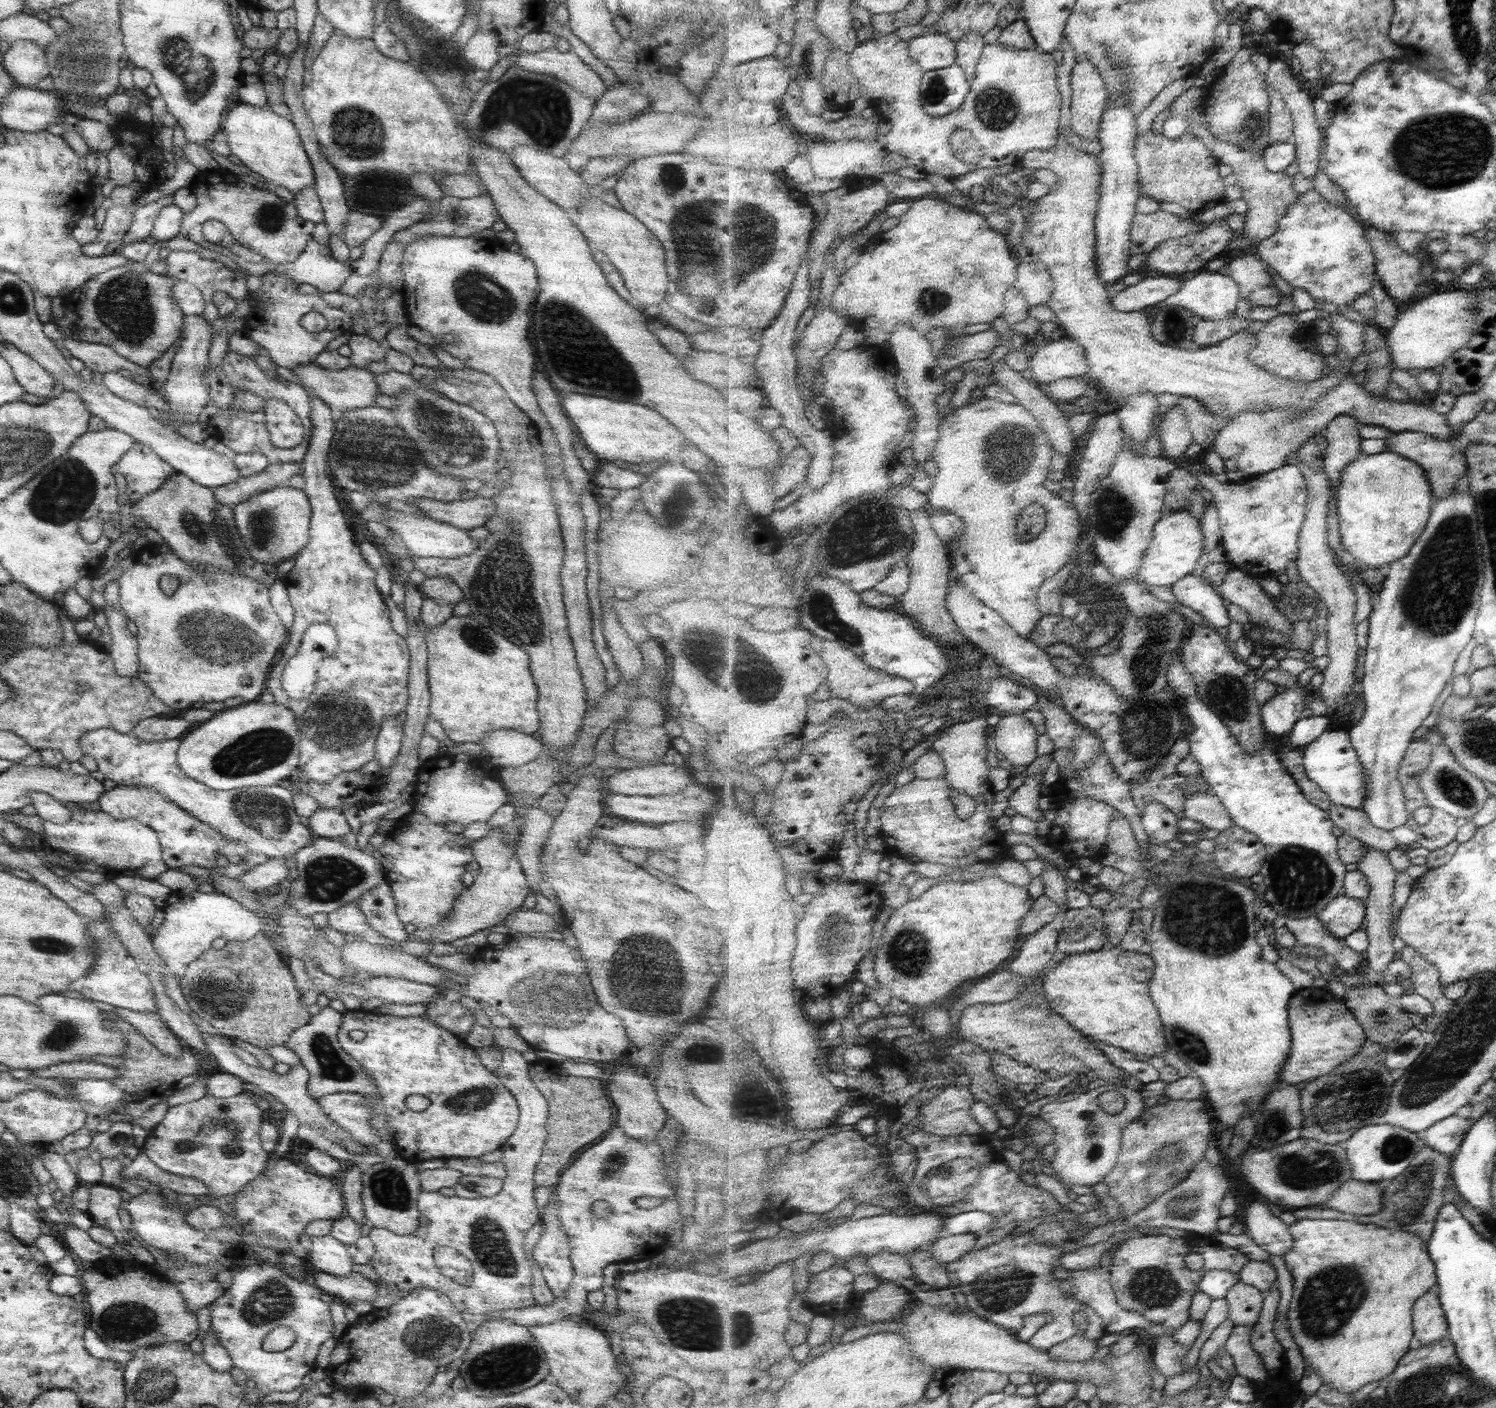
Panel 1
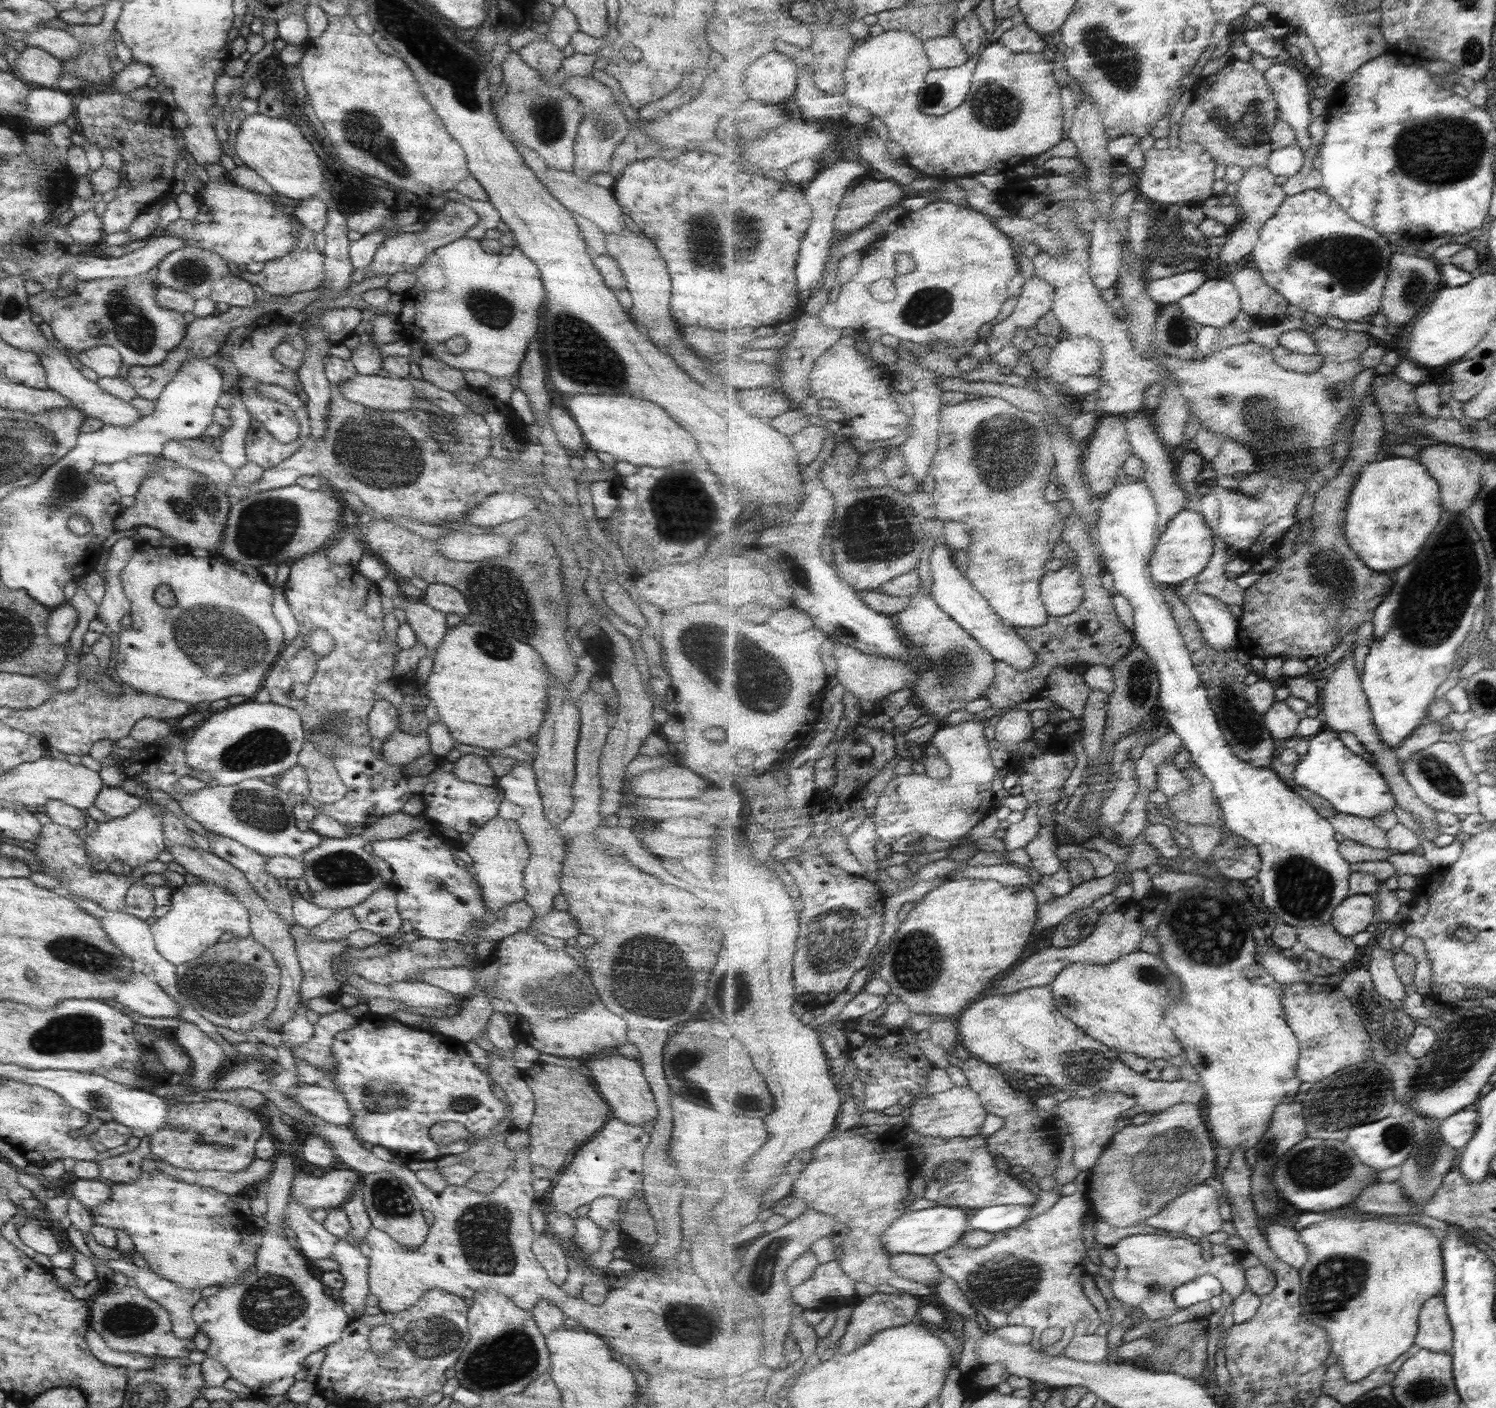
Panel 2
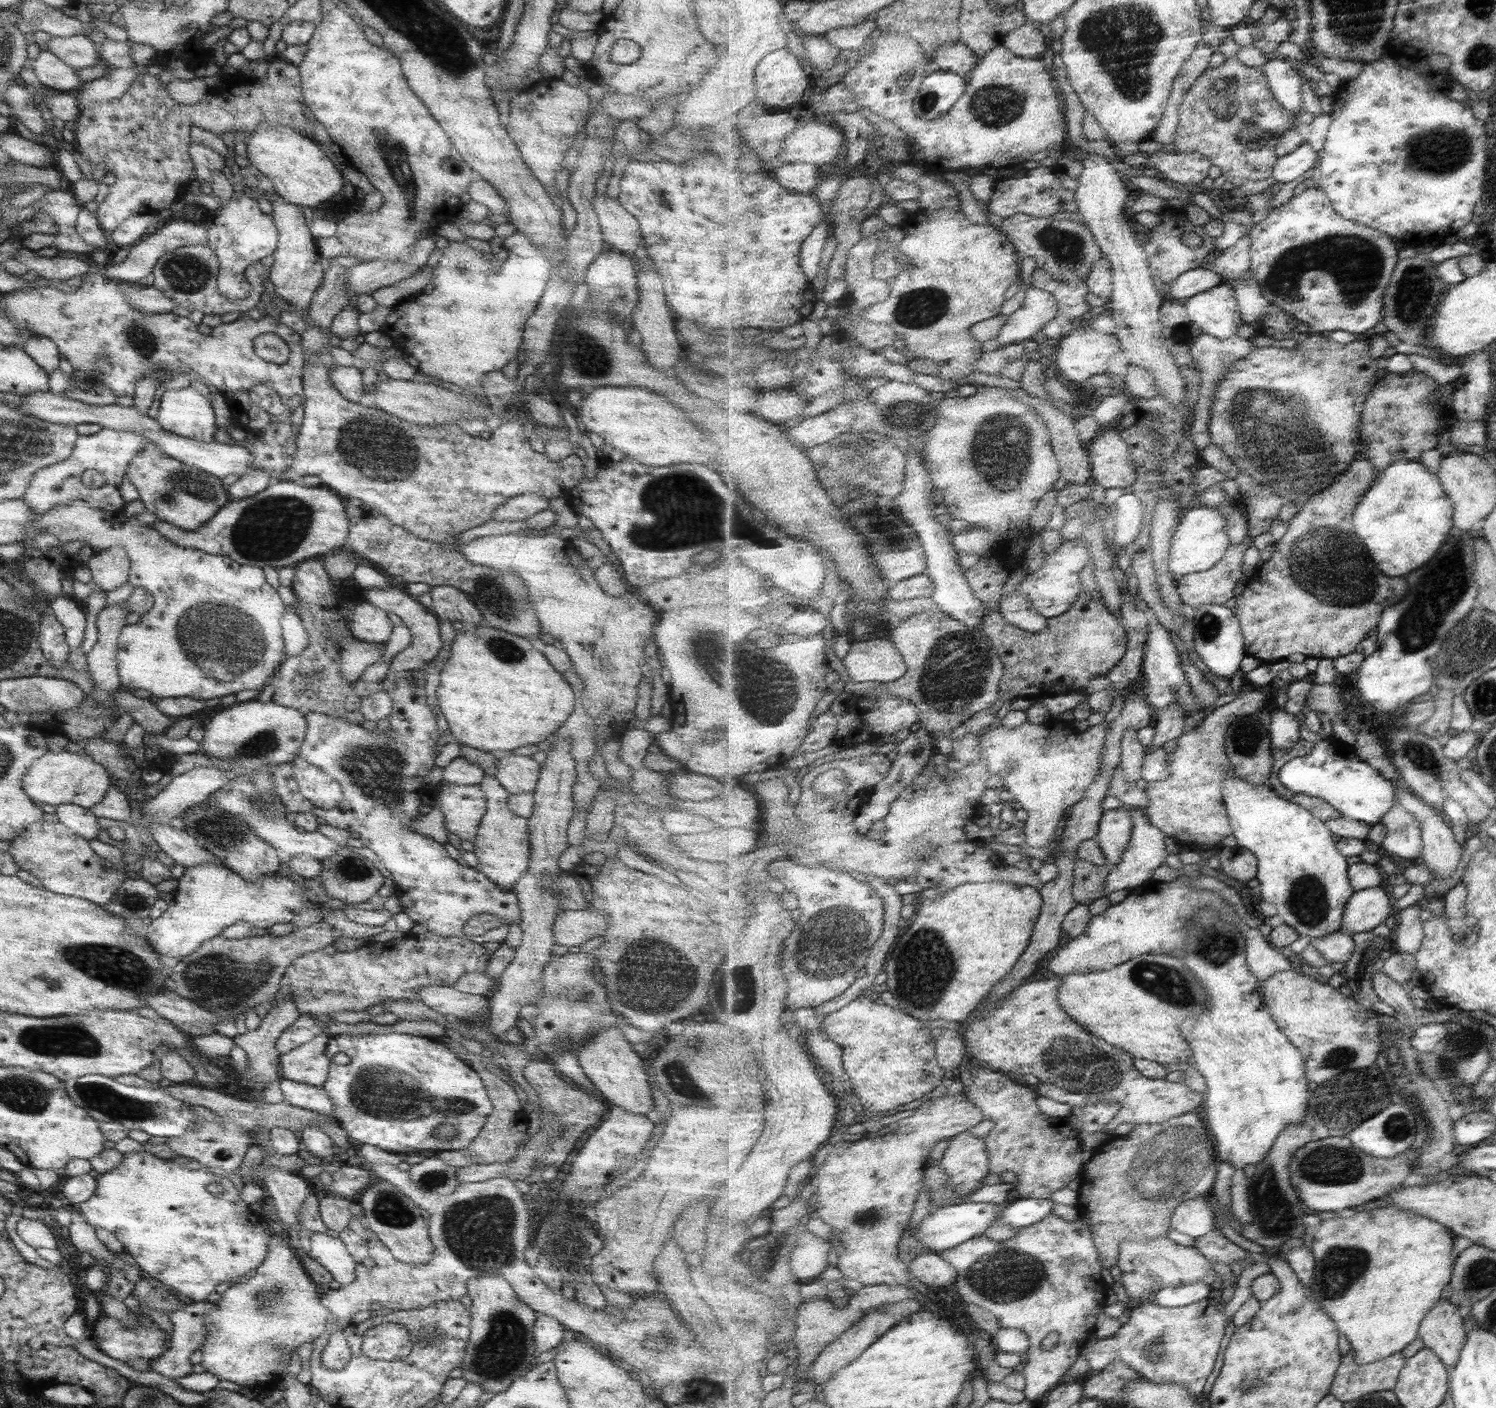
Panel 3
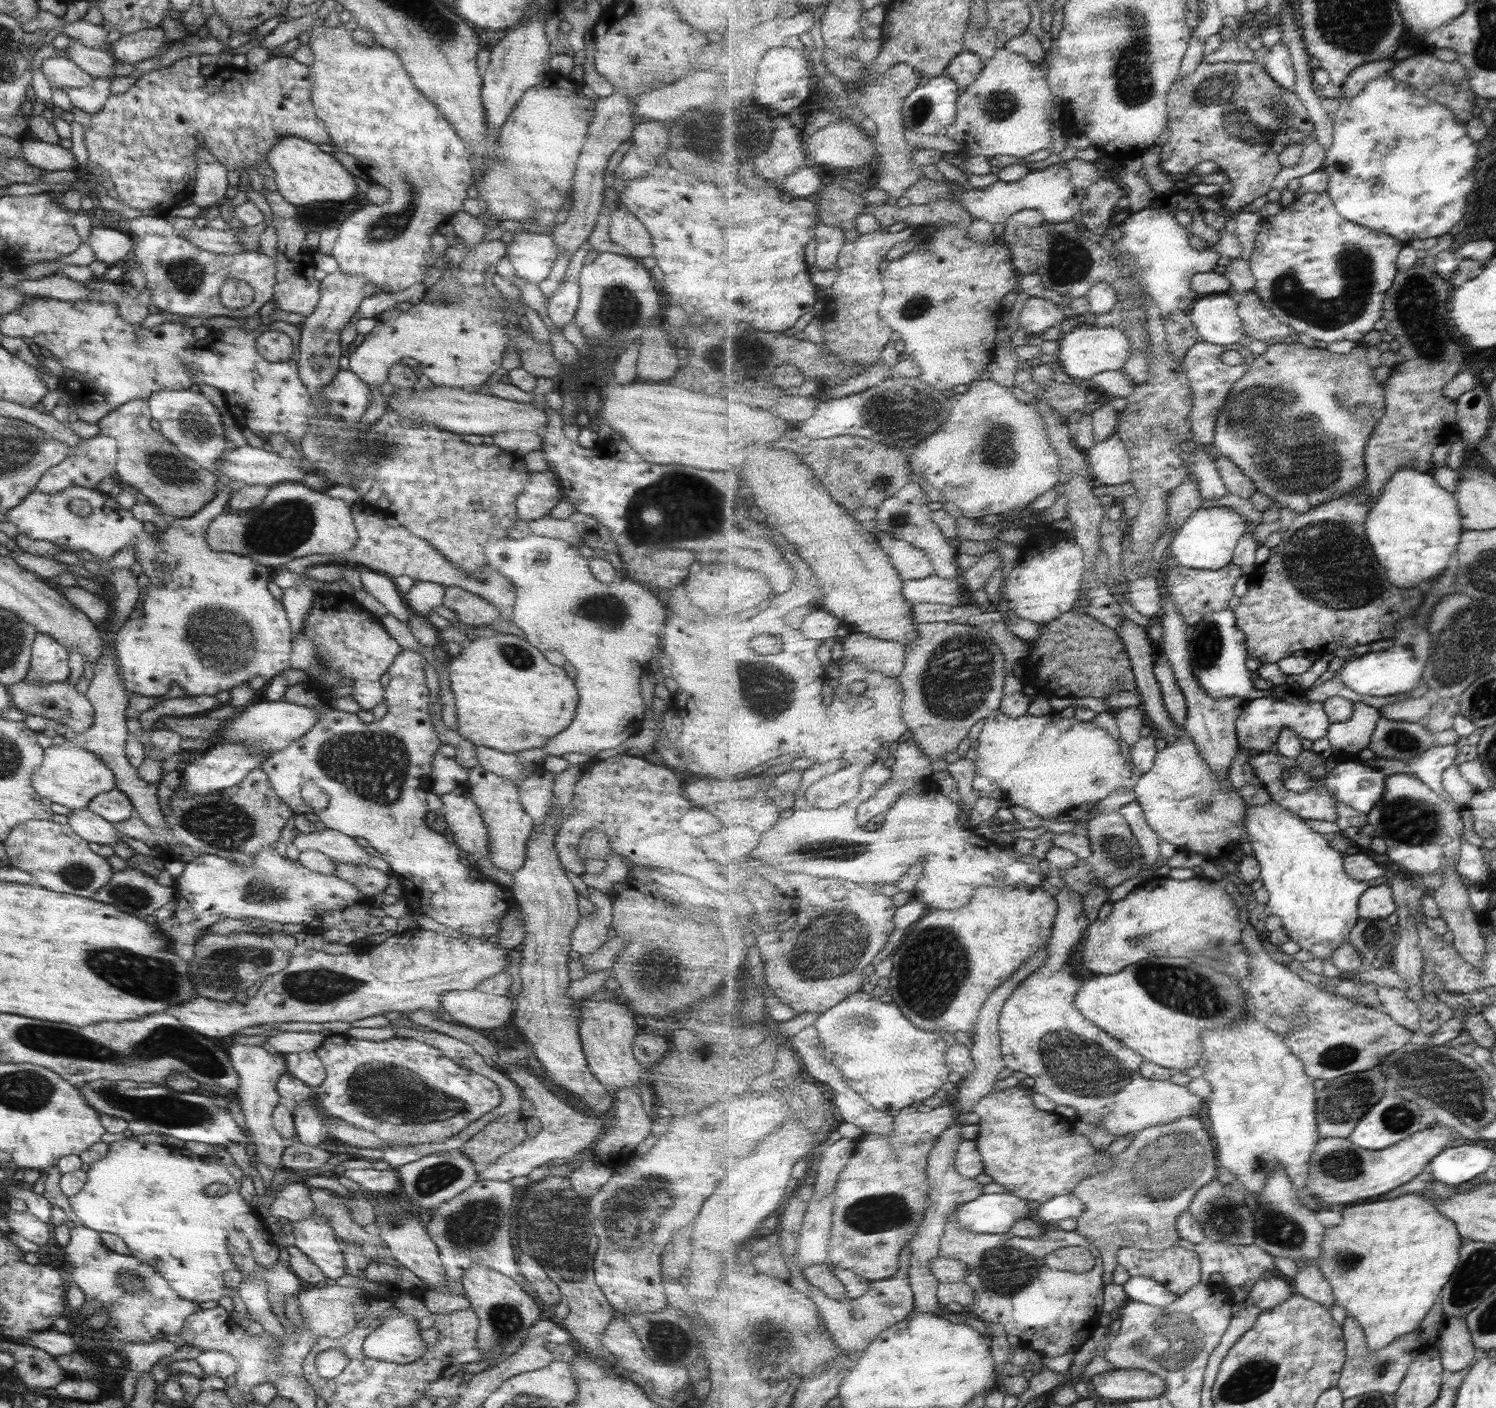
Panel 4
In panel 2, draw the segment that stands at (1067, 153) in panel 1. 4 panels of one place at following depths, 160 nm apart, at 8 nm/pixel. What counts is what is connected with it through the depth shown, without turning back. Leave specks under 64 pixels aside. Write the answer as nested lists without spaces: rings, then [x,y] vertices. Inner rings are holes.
[[[1062,207],[1059,212],[1049,218],[1046,225],[1055,229],[1066,242],[1066,254],[1053,256],[1047,252],[1039,252],[1031,261],[1034,264],[1035,275],[1043,278],[1056,289],[1056,298],[1053,313],[1061,322],[1068,338],[1089,337],[1101,344],[1104,364],[1099,372],[1102,385],[1112,388],[1111,400],[1103,405],[1102,410],[1109,415],[1125,417],[1133,412],[1144,409],[1145,391],[1152,384],[1165,384],[1171,377],[1189,398],[1191,412],[1194,414],[1198,426],[1209,432],[1225,435],[1226,440],[1233,439],[1237,443],[1250,446],[1254,455],[1258,458],[1260,472],[1269,477],[1292,478],[1293,480],[1309,479],[1316,470],[1322,470],[1330,466],[1334,461],[1334,444],[1336,443],[1337,429],[1345,416],[1353,412],[1353,382],[1357,374],[1361,374],[1366,368],[1361,362],[1365,351],[1379,340],[1370,336],[1367,332],[1353,332],[1353,330],[1333,330],[1326,325],[1312,330],[1312,337],[1316,340],[1322,356],[1325,359],[1323,368],[1319,372],[1299,373],[1292,369],[1283,368],[1273,358],[1273,351],[1264,345],[1250,340],[1243,345],[1227,348],[1213,355],[1187,361],[1179,357],[1171,357],[1165,354],[1161,359],[1149,359],[1141,357],[1137,353],[1135,342],[1129,333],[1129,322],[1115,315],[1116,303],[1107,303],[1101,298],[1101,290],[1090,275],[1090,248],[1092,247],[1092,235],[1083,229],[1079,229],[1073,218],[1071,207]]]

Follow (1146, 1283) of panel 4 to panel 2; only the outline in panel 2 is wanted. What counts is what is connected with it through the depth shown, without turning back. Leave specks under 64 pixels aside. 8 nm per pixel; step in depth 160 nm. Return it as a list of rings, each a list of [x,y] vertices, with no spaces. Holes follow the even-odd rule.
[[[1207,1274],[1177,1288],[1175,1299],[1177,1305],[1183,1310],[1203,1301],[1211,1301],[1215,1296],[1220,1296],[1223,1291],[1225,1291],[1225,1286],[1221,1281]]]

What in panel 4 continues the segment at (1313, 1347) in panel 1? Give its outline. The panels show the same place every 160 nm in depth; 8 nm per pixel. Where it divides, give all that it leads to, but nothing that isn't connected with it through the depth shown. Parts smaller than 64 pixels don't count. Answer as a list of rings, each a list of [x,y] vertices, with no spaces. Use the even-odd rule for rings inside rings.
[[[1409,1193],[1405,1196],[1399,1196],[1395,1200],[1383,1200],[1383,1202],[1369,1202],[1369,1204],[1355,1204],[1355,1206],[1349,1206],[1341,1210],[1344,1216],[1344,1223],[1328,1228],[1324,1234],[1323,1243],[1323,1255],[1317,1260],[1318,1266],[1324,1273],[1325,1278],[1329,1280],[1329,1284],[1333,1288],[1333,1296],[1335,1296],[1335,1306],[1339,1306],[1345,1310],[1348,1316],[1353,1316],[1355,1320],[1359,1321],[1361,1328],[1365,1331],[1368,1347],[1372,1351],[1385,1348],[1388,1344],[1395,1342],[1402,1336],[1408,1335],[1410,1332],[1419,1331],[1421,1322],[1427,1312],[1435,1306],[1437,1298],[1440,1297],[1441,1292],[1444,1291],[1445,1286],[1452,1280],[1453,1274],[1456,1272],[1460,1264],[1460,1251],[1463,1245],[1461,1242],[1462,1236],[1460,1235],[1456,1222],[1453,1222],[1448,1216],[1441,1214],[1440,1210],[1437,1210],[1436,1202],[1429,1200],[1427,1196],[1422,1196],[1415,1193]]]

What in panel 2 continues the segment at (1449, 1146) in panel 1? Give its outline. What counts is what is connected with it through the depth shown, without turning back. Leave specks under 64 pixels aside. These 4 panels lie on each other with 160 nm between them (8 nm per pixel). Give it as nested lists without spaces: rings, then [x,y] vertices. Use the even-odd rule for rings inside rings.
[[[1463,1109],[1442,1121],[1440,1133],[1449,1146],[1462,1151],[1475,1138],[1479,1127],[1480,1112]]]

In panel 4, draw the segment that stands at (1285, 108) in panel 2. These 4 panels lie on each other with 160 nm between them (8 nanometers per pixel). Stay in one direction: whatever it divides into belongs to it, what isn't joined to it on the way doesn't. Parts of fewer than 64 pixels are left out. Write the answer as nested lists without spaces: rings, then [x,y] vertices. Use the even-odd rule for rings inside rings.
[[[1281,42],[1269,49],[1270,51],[1264,54],[1258,61],[1268,69],[1271,78],[1274,78],[1285,88],[1295,90],[1297,73],[1289,47],[1285,42]]]

